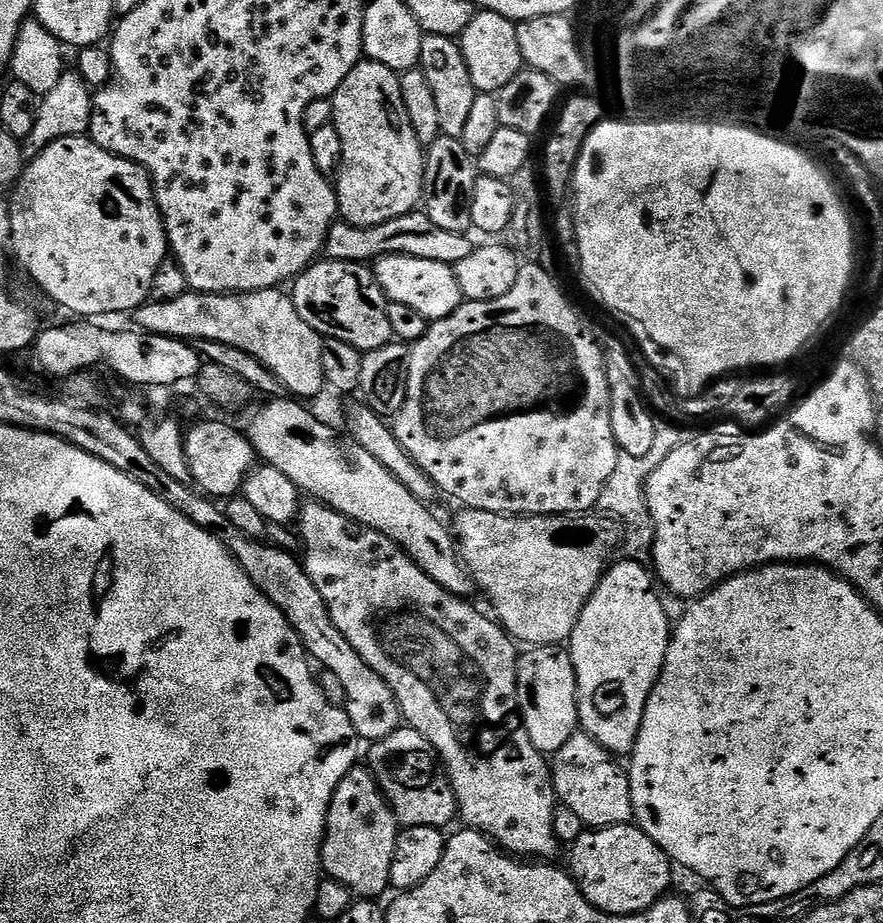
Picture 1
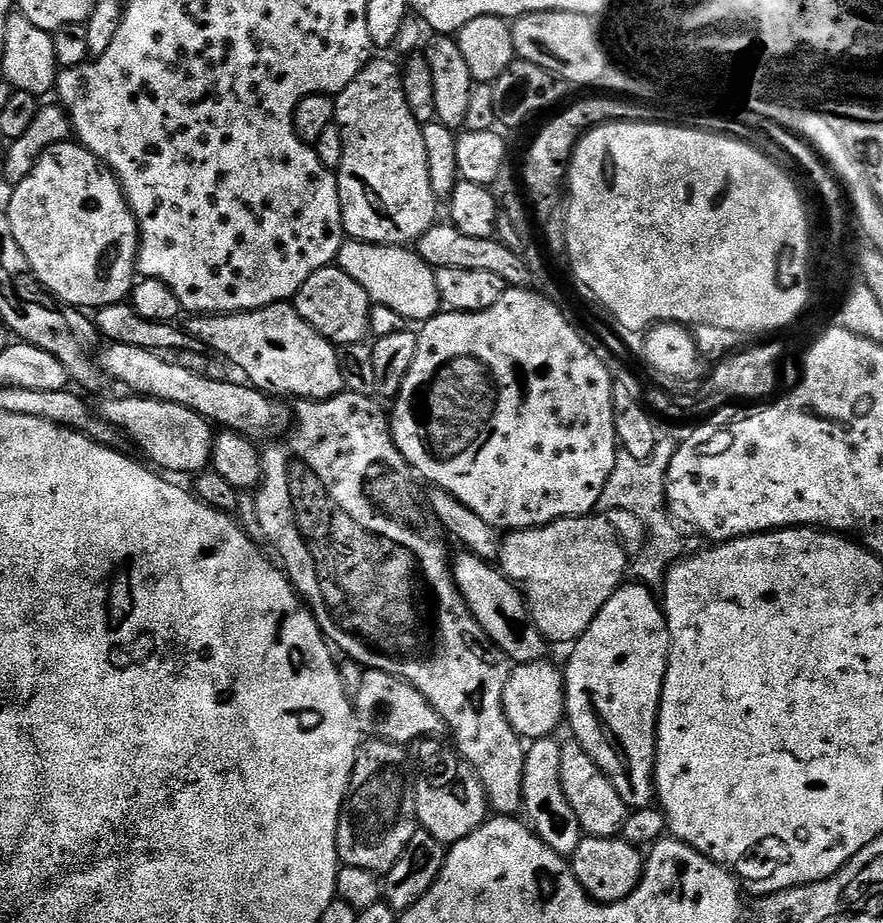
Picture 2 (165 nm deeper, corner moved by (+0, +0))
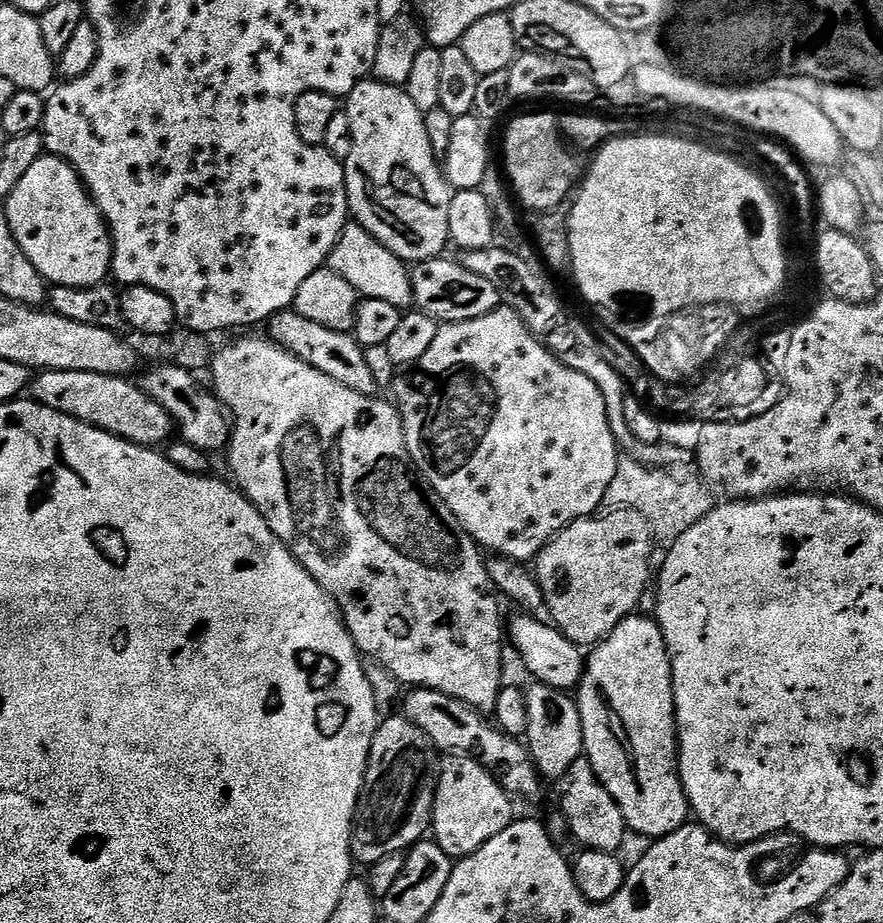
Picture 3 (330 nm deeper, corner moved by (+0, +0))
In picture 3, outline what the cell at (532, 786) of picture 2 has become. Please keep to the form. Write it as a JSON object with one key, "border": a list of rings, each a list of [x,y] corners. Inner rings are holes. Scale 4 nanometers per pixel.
{"border":[[[539,682],[529,683],[524,697],[528,711],[526,747],[541,777],[559,778],[584,756],[582,718],[575,699],[567,691],[551,688]]]}

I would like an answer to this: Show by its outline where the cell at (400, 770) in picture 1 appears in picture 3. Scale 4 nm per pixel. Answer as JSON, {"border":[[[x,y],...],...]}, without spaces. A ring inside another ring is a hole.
{"border":[[[448,754],[443,757],[436,777],[430,832],[446,855],[459,858],[474,854],[474,850],[490,842],[494,834],[502,834],[502,830],[512,824],[512,800],[504,793],[499,782],[489,769],[477,760],[471,760],[469,756]]]}

